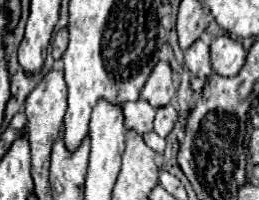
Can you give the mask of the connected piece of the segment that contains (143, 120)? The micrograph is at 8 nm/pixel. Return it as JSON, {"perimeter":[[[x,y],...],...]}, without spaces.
{"perimeter":[[[145,100],[123,104],[123,116],[127,130],[135,130],[137,134],[147,134],[153,130],[155,110]]]}

